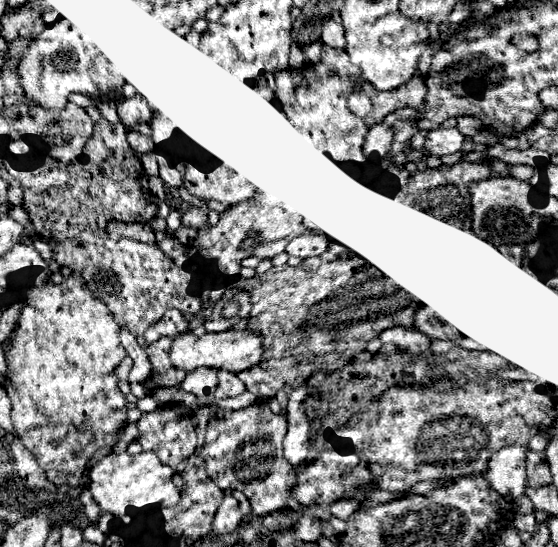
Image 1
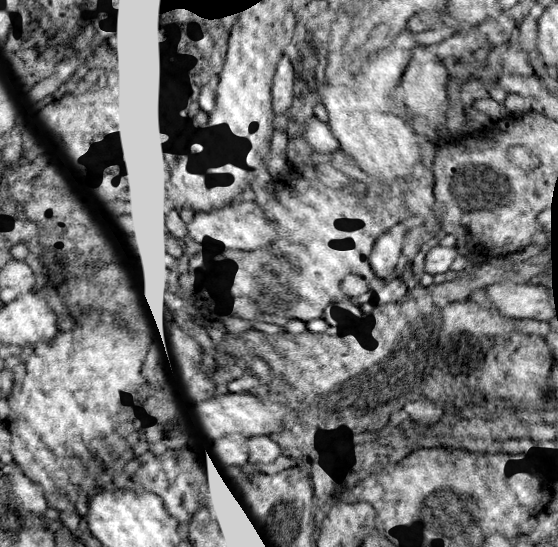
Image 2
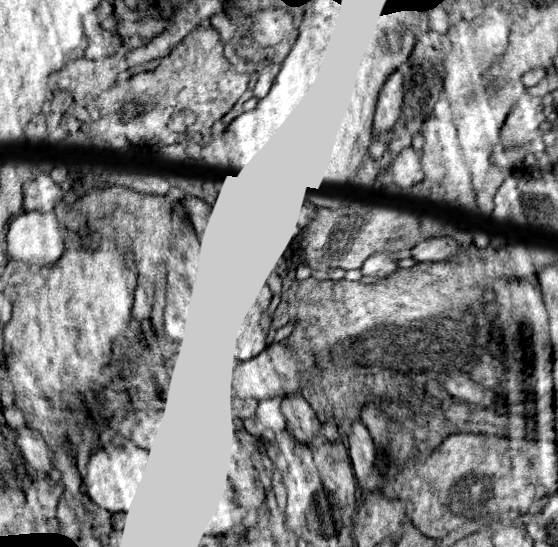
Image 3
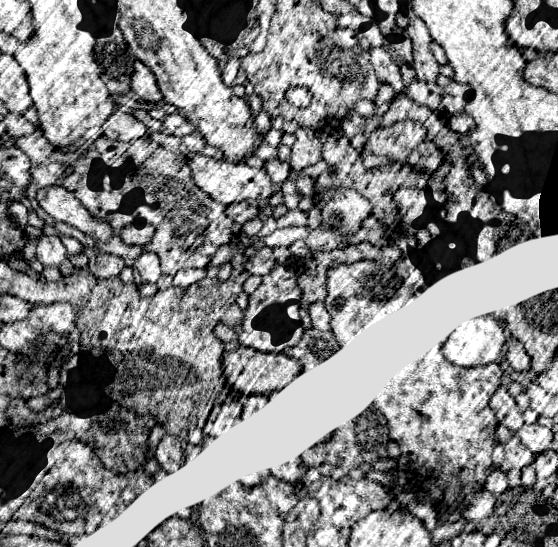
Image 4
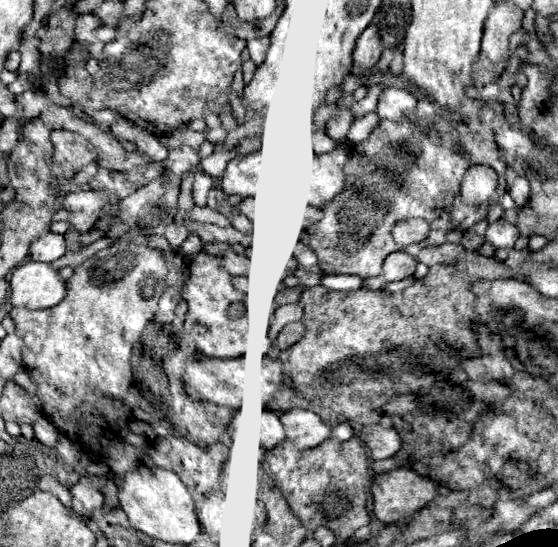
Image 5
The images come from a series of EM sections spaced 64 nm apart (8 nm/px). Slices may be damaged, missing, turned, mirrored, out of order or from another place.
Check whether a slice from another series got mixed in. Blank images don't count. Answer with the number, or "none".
none

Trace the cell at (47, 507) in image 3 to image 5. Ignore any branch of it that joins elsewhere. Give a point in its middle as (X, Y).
(90, 494)

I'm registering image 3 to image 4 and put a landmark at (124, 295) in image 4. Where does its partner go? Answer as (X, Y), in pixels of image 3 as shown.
(407, 279)

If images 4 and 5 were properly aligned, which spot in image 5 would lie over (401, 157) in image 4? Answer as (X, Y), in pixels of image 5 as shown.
(83, 163)

